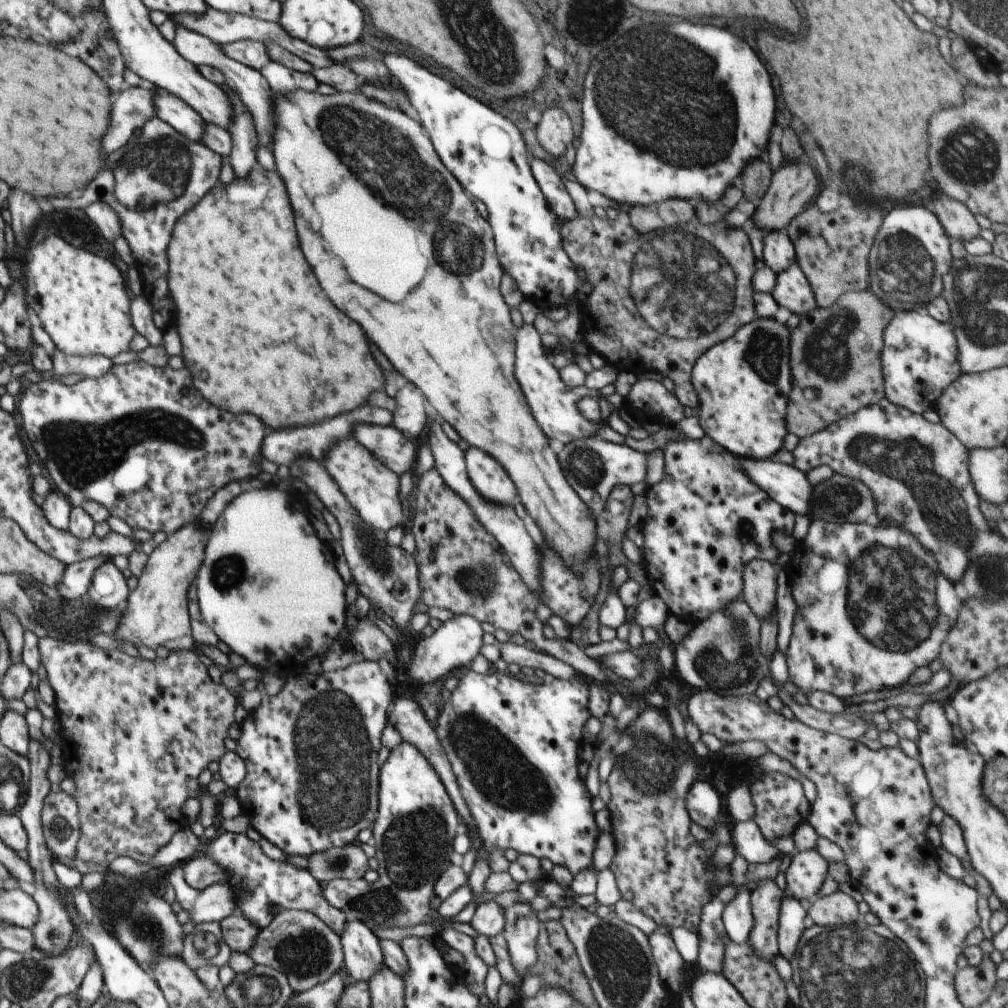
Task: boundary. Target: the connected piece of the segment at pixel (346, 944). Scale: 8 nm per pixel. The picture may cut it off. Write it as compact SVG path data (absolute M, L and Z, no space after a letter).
M348 921L340 938L344 968L354 982L369 981L385 966L379 938L362 921Z

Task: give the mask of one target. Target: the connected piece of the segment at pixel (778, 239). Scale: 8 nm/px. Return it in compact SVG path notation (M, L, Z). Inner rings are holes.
M781 230L764 234L764 257L761 262L764 262L776 274L781 273L796 262L795 246L789 236L783 234Z

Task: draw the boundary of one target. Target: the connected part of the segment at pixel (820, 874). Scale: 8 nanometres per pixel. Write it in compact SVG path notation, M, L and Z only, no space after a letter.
M817 849L797 852L785 872L787 887L794 899L812 901L824 881L829 878L830 862Z

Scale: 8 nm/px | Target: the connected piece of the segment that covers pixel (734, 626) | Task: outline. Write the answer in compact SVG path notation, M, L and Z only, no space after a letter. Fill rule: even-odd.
M743 599L731 603L726 609L713 613L705 621L693 624L688 637L671 645L675 656L675 674L700 691L714 691L724 696L741 697L754 695L760 680L771 677L769 660L760 652L759 632L761 620Z

